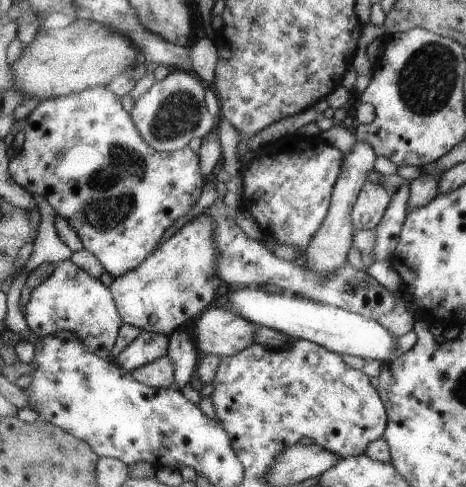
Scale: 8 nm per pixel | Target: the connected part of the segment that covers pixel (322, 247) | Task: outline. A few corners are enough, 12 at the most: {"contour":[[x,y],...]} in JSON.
{"contour":[[375,149],[346,154],[328,215],[306,250],[309,268],[335,273],[353,246],[352,213]]}

